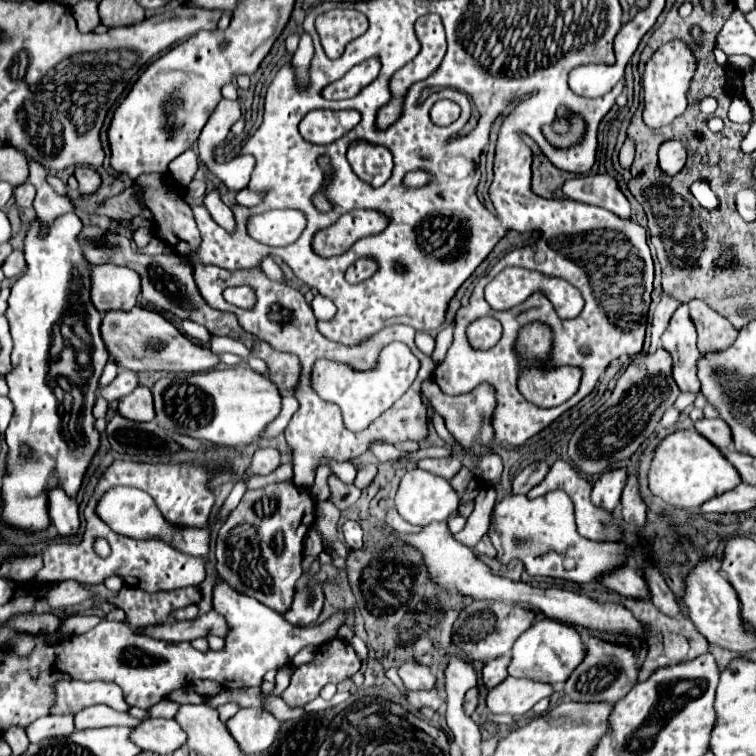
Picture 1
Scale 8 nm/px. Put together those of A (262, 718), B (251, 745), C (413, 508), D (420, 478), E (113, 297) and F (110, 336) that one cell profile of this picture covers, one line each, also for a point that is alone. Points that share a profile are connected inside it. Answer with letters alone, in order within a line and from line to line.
A B
C D
E
F

